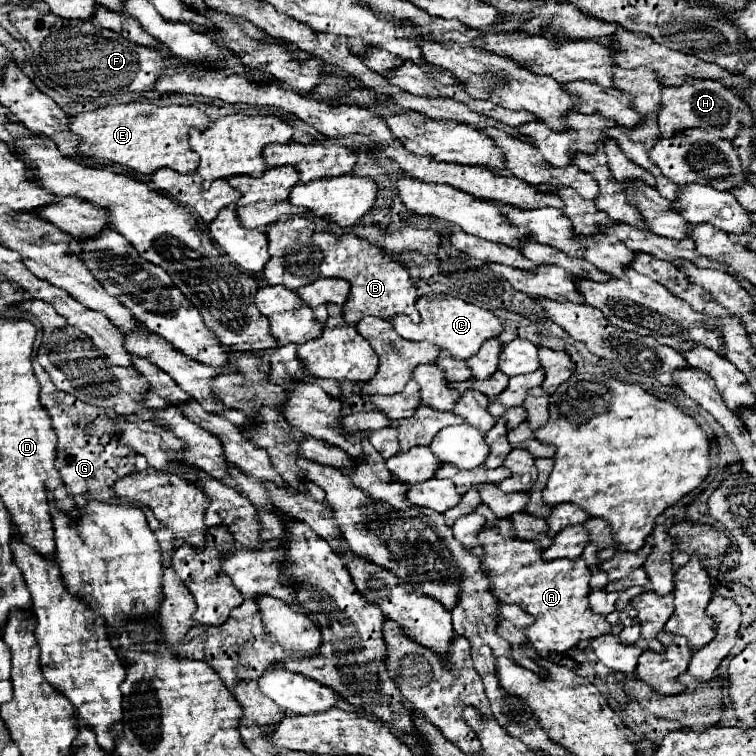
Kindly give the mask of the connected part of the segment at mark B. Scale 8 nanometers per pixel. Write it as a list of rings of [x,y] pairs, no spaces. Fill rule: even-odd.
[[[315,232],[313,240],[323,250],[323,262],[319,266],[321,276],[343,278],[351,284],[349,296],[343,304],[343,318],[347,324],[357,324],[365,316],[391,318],[395,314],[407,314],[413,322],[419,320],[419,314],[415,310],[417,290],[407,270],[383,248],[373,246],[371,242],[353,234],[343,234],[337,238],[333,232]]]

